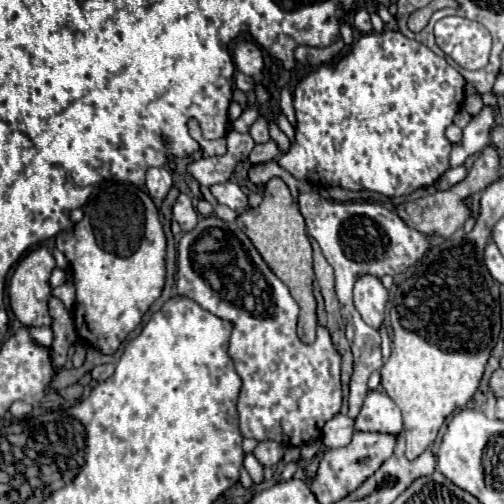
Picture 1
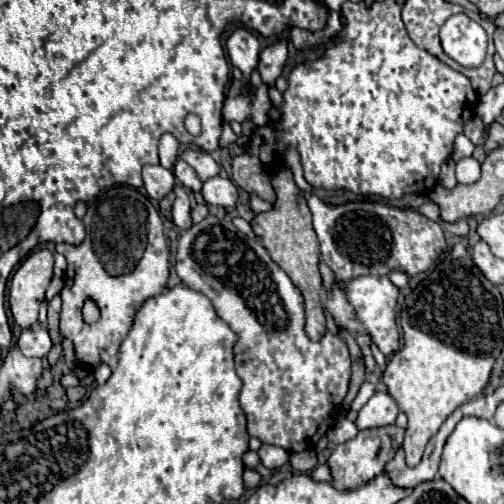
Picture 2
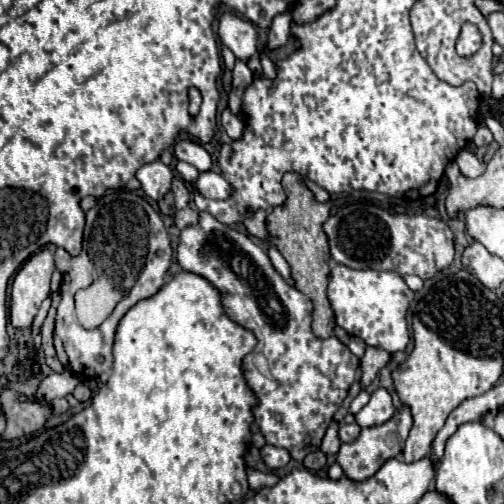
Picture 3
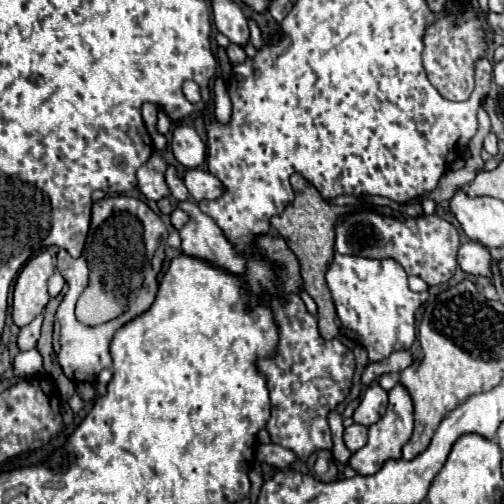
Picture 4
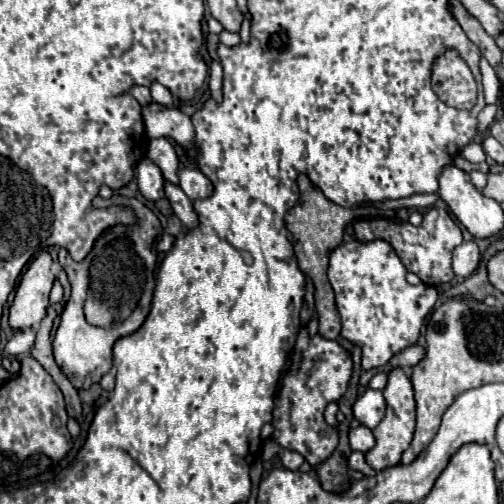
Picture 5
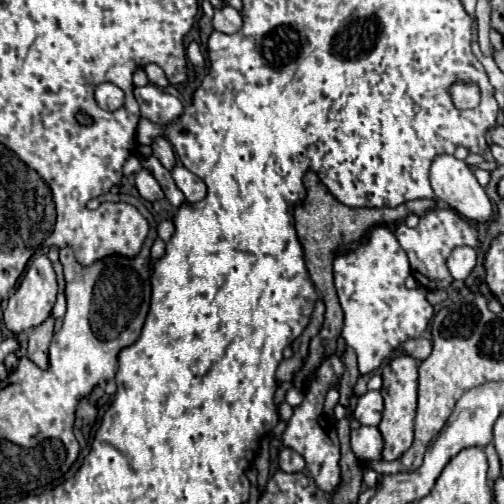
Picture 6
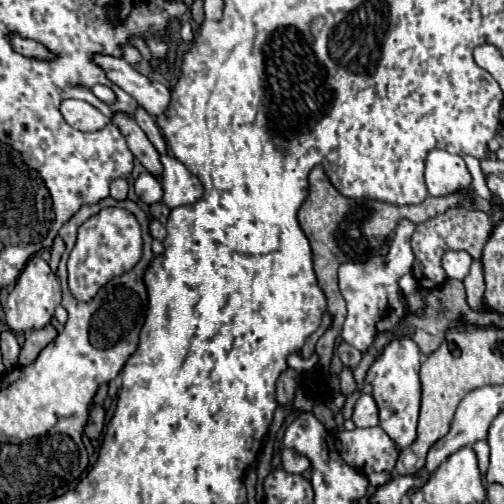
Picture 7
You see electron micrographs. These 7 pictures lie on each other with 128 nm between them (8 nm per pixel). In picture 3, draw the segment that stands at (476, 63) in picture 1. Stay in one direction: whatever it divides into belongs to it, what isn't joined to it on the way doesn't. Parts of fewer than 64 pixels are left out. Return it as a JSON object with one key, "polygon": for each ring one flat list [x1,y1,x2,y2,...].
{"polygon":[[464,24,462,34,460,34,460,40,456,44,456,50,460,52,460,56,474,54,480,48,480,44,482,44,482,38,480,38,480,32,476,30,476,26]]}

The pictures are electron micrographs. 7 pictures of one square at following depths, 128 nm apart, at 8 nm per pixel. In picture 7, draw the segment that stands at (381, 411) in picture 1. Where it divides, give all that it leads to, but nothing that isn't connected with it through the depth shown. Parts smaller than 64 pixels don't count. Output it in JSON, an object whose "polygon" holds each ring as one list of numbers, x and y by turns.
{"polygon":[[362,394,354,406,354,414,352,414,352,422,358,428,372,428,378,424,378,408,376,402,372,400,370,394]]}

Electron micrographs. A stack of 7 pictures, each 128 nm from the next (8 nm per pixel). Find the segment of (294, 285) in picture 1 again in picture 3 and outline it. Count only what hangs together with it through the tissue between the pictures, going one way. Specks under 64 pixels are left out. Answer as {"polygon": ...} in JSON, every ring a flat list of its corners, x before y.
{"polygon":[[296,172,284,174,282,184,288,194,288,200,282,206,274,208,266,218,270,240,280,250,280,254,286,258,286,262,290,264,292,276,296,280,296,288,302,294,306,294,314,304,314,312,312,312,314,334,318,338,330,338,334,334,336,322,334,322,334,312,330,308,330,300,326,294,328,276,330,276,330,266,328,266,330,246,328,246,328,236,322,228,330,216,330,202,326,202,326,204,316,202,312,190,304,184,300,174,296,174]]}

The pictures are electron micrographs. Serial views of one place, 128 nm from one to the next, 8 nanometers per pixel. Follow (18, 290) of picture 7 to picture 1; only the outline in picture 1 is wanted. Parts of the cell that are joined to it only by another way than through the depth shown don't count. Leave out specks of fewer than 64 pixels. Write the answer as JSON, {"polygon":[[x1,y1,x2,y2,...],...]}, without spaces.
{"polygon":[[41,245,32,250,30,254,26,254,22,258,22,262,16,266,12,278,10,278,10,286,8,286,8,300,10,300,10,308,14,312,14,316,24,324,24,326,50,326,52,318,48,314,48,298,50,298,50,284,46,280,50,280,50,274,54,270,56,262,52,258,50,250]]}

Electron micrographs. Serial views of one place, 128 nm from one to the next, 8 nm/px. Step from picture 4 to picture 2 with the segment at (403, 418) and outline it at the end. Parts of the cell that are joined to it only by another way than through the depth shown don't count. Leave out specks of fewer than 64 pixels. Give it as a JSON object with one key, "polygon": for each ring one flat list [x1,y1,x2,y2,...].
{"polygon":[[400,426,360,430,356,434,356,438,352,438,344,444,338,444,336,450,332,452,332,456,328,458,328,466,332,468,332,484,336,484,336,488,358,488,362,484,370,482,394,458,396,450,402,446,404,432,406,430]]}

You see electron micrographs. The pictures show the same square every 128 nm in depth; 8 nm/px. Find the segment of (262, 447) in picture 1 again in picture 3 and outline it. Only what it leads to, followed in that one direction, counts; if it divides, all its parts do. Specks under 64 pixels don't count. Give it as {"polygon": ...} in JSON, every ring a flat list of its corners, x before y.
{"polygon":[[266,444,260,452,262,452,262,460,264,460,264,464,266,464,268,468,272,468,272,470,284,468,284,466,290,462,290,454,288,454,288,450,284,450,284,448]]}

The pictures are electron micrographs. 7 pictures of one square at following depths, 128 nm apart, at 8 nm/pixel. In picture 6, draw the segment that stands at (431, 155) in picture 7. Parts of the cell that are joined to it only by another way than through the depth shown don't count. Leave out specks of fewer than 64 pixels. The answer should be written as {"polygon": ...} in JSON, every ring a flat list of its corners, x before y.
{"polygon":[[440,154,432,160,430,166,430,184,434,190,434,196,440,198,442,202,446,202,448,206,452,206,460,216,472,220,472,222,484,222,490,218,492,214,492,202,486,196,484,188,478,184,474,172,470,170,470,166,462,160,458,160,456,156,450,154]]}

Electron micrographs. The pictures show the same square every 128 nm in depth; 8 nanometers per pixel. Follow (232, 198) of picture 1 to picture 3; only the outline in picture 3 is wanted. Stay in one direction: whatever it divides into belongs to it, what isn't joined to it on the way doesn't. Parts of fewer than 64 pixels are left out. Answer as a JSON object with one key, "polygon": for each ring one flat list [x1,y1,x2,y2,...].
{"polygon":[[214,170,208,172,200,172,198,180,194,182,194,188,204,196,204,198,212,198,212,200,226,200,232,192,230,184]]}

